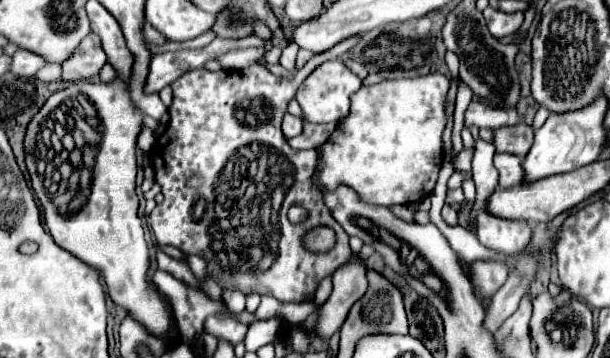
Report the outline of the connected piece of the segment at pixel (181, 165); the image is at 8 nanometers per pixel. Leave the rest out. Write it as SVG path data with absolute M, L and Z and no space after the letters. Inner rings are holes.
M357 34L357 36L349 36L345 40L341 40L339 44L335 44L333 48L321 52L321 54L315 54L303 68L295 68L291 72L289 78L277 78L275 74L271 74L269 70L265 70L263 66L259 64L251 64L247 68L241 68L241 70L219 70L219 72L211 72L207 68L199 68L199 70L191 70L187 74L183 74L181 78L177 78L171 88L173 88L173 104L169 108L169 114L171 114L171 122L167 126L167 130L157 138L157 144L153 148L153 168L155 168L155 180L161 184L161 192L165 196L165 200L153 208L153 212L149 214L149 224L153 228L153 234L157 238L157 244L159 246L175 246L179 250L183 250L185 254L197 254L201 256L207 266L209 266L209 276L219 284L219 286L227 286L231 290L239 290L239 292L245 292L245 294L259 294L259 296L273 296L277 298L279 302L313 302L313 296L315 296L315 290L319 286L319 282L325 278L325 276L331 276L335 272L335 268L339 268L341 264L345 264L347 260L351 260L353 252L349 248L349 236L347 232L343 232L343 228L337 224L337 220L331 216L331 210L323 204L323 196L319 192L315 192L315 188L311 188L311 176L315 172L315 164L317 164L317 152L315 150L293 150L289 144L287 144L287 138L283 136L281 132L281 118L287 110L287 102L295 96L299 84L307 78L307 74L313 72L315 66L327 62L327 60L333 60L349 50L353 50L359 42L361 42L363 34ZM291 206L301 206L307 210L307 220L301 222L301 224L291 224L289 218L287 218L287 210ZM319 224L327 224L331 226L335 232L337 232L337 244L331 252L327 254L311 254L309 250L305 250L301 246L301 236L309 230L309 228L315 228Z

